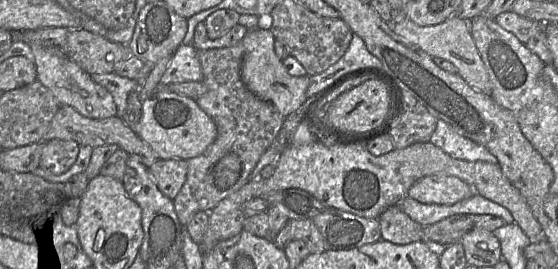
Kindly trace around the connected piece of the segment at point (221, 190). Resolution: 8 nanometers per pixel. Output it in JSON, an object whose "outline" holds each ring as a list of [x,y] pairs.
{"outline":[[[241,42],[226,48],[197,52],[202,67],[202,81],[208,90],[195,101],[214,120],[217,137],[202,154],[187,160],[186,180],[173,199],[182,226],[197,211],[210,212],[221,200],[250,181],[261,155],[276,140],[284,122],[284,116],[271,102],[253,94],[243,83],[241,67],[244,46]]]}

